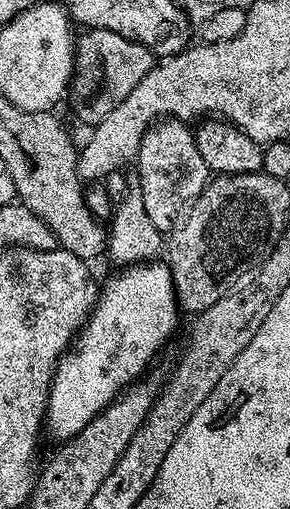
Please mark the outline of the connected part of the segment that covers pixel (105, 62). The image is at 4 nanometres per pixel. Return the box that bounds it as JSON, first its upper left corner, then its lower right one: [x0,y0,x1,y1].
[68,28,156,126]

